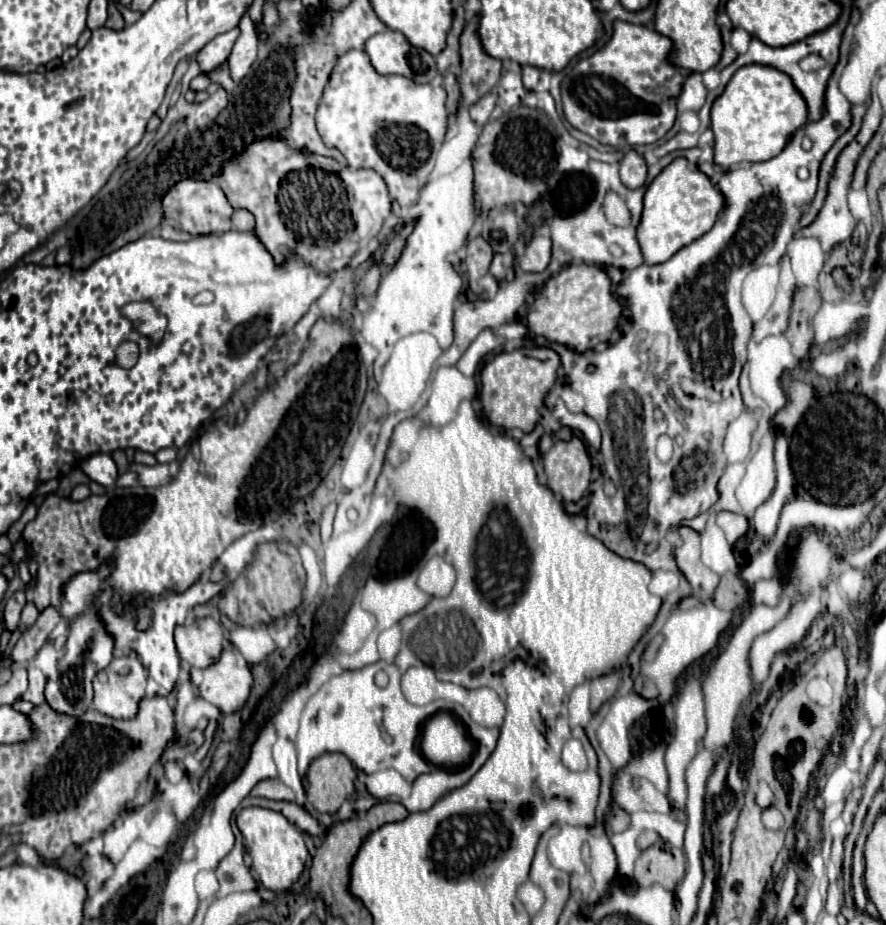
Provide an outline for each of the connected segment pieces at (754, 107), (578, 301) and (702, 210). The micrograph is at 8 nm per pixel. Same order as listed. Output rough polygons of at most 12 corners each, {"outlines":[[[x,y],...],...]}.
{"outlines":[[[742,66],[712,106],[714,162],[770,160],[808,108],[788,74]],[[604,268],[538,290],[532,334],[576,352],[606,342],[624,304]],[[686,158],[644,196],[638,242],[662,264],[714,226],[726,198]]]}

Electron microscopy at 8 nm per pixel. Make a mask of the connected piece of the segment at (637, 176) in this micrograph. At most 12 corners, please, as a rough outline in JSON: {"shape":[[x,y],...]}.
{"shape":[[634,150],[620,162],[620,180],[630,190],[644,186],[646,160]]}

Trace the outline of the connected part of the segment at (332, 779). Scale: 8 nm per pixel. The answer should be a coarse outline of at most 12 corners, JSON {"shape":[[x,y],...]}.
{"shape":[[344,754],[314,760],[306,796],[336,814],[356,794],[356,768]]}

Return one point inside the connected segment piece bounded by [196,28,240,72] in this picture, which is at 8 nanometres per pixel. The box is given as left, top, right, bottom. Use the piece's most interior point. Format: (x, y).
(214, 53)

